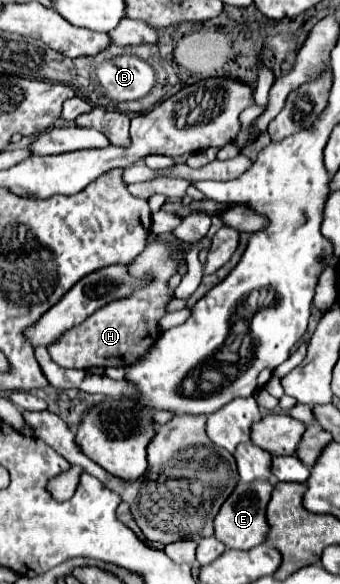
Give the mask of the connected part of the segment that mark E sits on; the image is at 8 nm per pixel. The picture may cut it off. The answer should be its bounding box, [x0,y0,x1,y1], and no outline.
[215,481,273,549]

